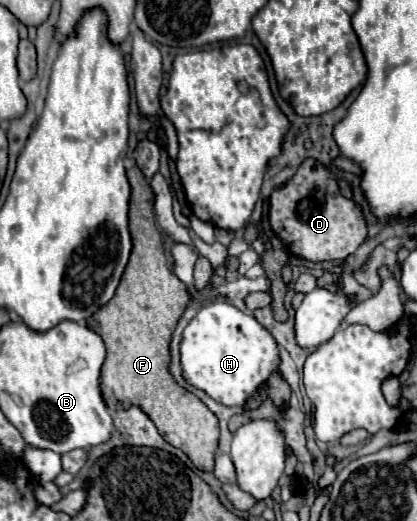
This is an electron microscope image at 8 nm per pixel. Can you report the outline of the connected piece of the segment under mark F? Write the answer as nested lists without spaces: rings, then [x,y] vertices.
[[[130,168],[126,174],[132,186],[130,234],[134,246],[116,296],[94,316],[98,334],[108,350],[106,364],[102,366],[100,390],[102,396],[106,396],[106,406],[110,410],[122,410],[130,404],[140,406],[152,418],[166,442],[182,448],[198,470],[212,472],[220,438],[218,418],[200,398],[178,386],[168,368],[172,332],[192,296],[188,296],[184,282],[168,268],[162,232],[154,218],[154,192],[148,180],[140,168]]]

